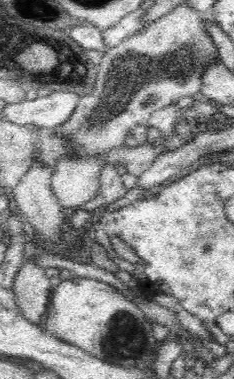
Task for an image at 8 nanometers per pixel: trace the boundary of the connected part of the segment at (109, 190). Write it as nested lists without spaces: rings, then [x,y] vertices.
[[[111,163],[106,164],[101,170],[101,174],[99,174],[99,192],[97,192],[97,196],[93,200],[81,204],[79,208],[92,212],[99,206],[103,206],[103,204],[107,205],[125,196],[128,190],[123,185],[121,173],[122,170],[119,166]]]

